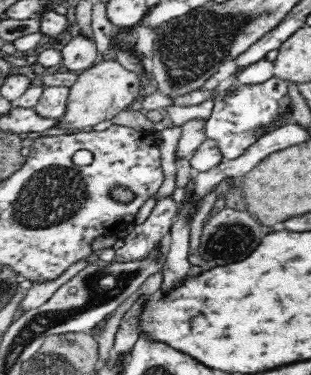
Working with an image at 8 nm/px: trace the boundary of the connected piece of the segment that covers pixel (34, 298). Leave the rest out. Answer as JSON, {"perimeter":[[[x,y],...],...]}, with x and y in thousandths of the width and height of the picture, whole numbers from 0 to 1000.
{"perimeter":[[[286,685],[273,691],[254,691],[251,699],[241,699],[232,709],[215,715],[212,725],[203,725],[196,736],[180,739],[177,744],[158,747],[138,757],[113,755],[90,773],[77,776],[80,789],[64,805],[64,816],[77,819],[84,827],[106,821],[132,819],[138,808],[151,808],[190,765],[203,765],[209,755],[222,755],[248,728],[260,728],[286,707]]]}

